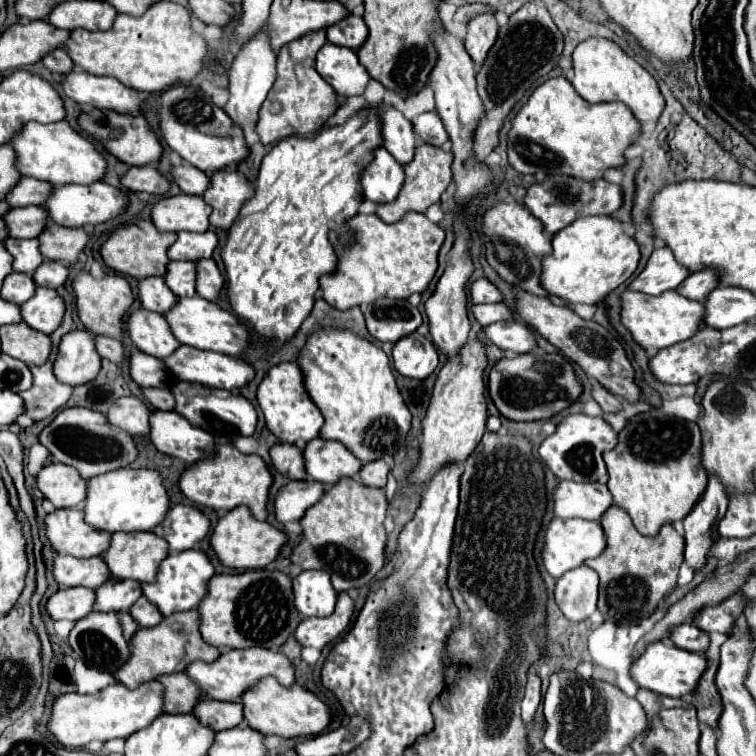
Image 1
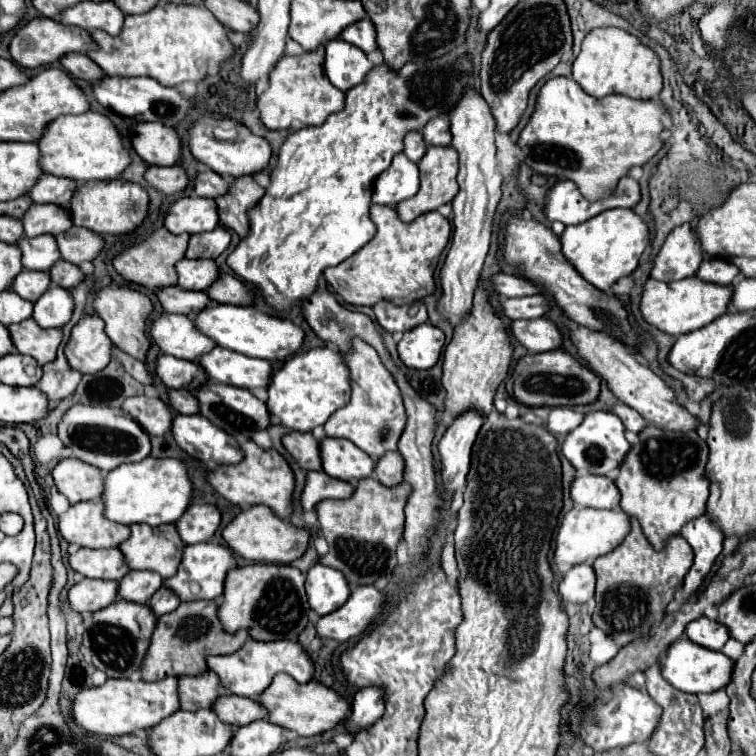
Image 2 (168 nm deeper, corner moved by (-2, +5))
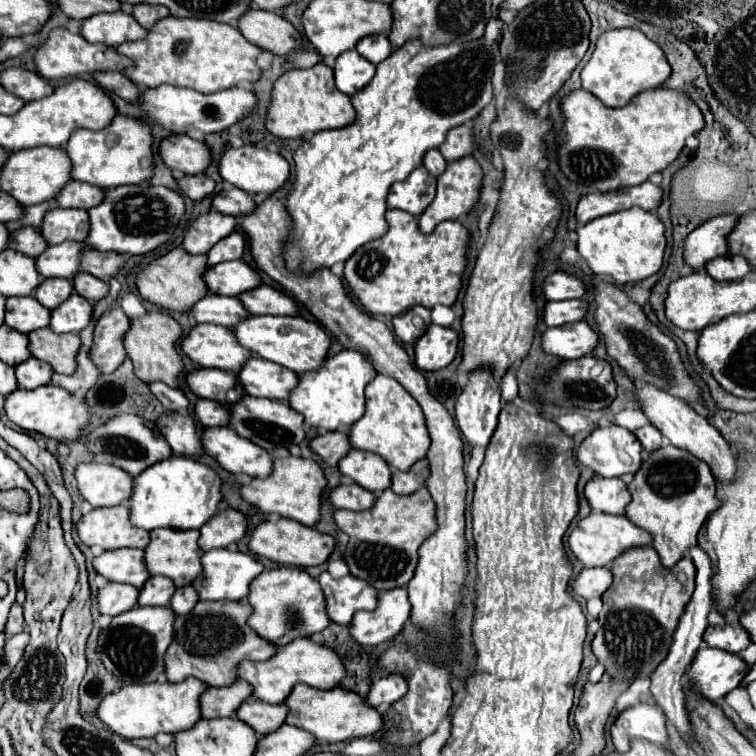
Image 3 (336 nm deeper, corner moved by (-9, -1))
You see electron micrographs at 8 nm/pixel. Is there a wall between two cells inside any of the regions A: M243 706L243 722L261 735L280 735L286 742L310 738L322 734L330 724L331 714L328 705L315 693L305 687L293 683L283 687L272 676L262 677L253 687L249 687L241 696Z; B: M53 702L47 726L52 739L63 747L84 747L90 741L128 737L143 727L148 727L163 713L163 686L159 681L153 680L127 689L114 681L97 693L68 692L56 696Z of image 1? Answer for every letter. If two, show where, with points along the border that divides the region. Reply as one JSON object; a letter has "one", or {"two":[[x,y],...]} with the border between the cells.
{"A":"one","B":"one"}

